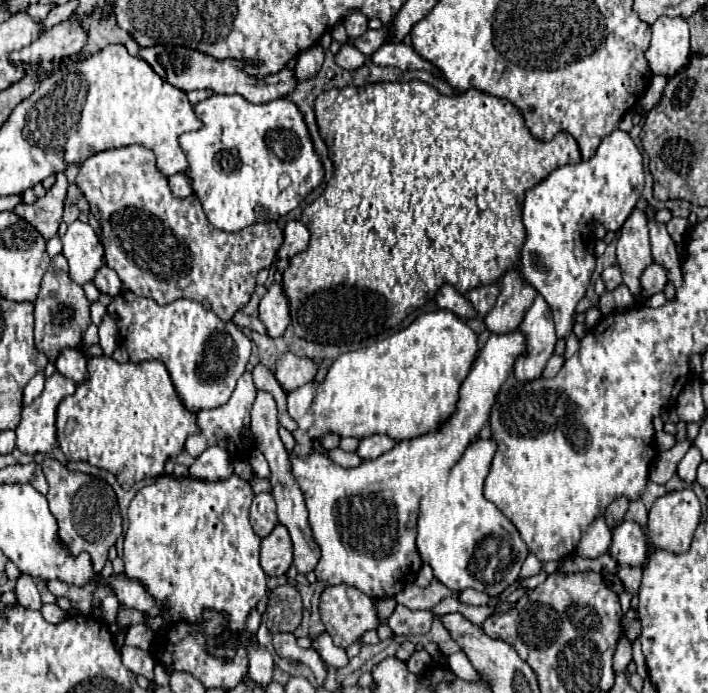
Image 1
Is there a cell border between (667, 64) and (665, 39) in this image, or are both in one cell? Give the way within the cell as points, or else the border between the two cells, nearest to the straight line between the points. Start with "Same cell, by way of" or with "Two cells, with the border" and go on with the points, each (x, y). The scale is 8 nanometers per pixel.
Same cell, by way of (664, 53)

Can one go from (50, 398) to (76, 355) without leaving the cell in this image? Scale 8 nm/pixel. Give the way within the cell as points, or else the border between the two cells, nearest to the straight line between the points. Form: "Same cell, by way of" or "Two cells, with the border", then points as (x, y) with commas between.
Two cells, with the border (57, 372), (60, 372), (64, 377), (71, 379), (77, 386)

